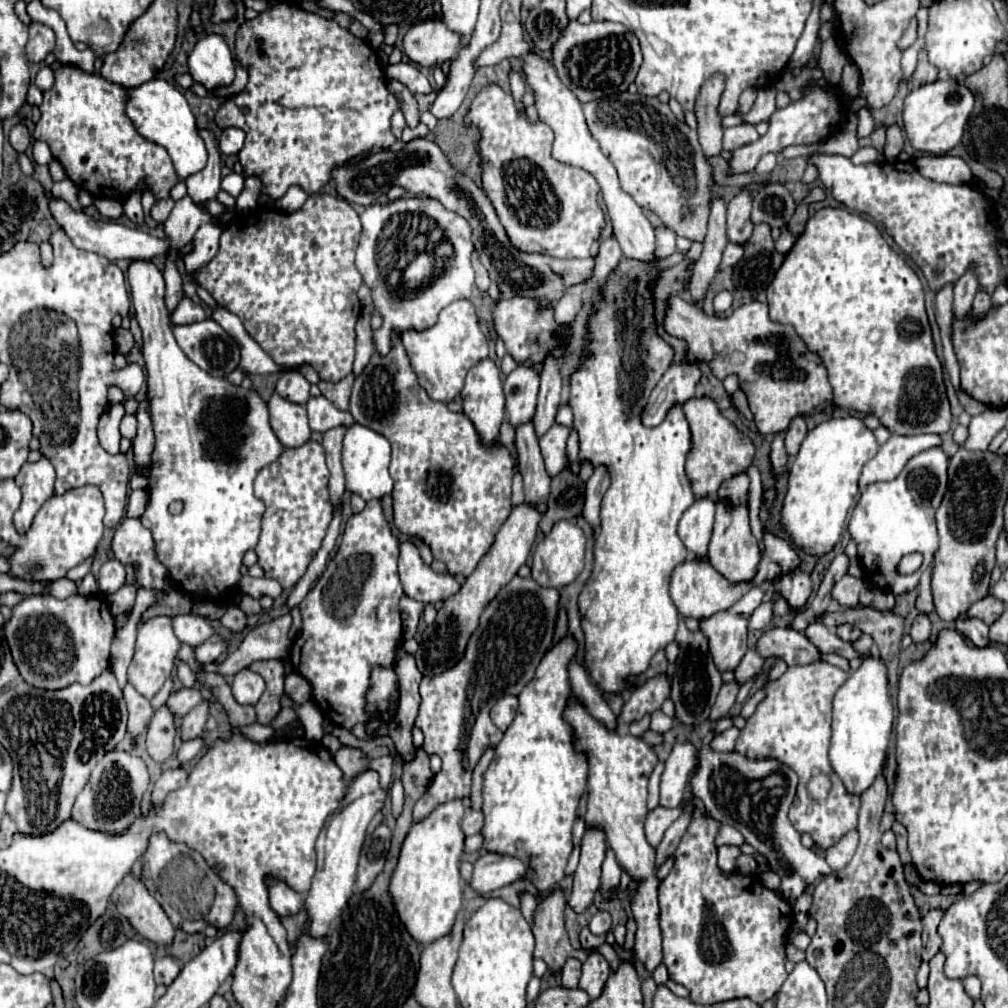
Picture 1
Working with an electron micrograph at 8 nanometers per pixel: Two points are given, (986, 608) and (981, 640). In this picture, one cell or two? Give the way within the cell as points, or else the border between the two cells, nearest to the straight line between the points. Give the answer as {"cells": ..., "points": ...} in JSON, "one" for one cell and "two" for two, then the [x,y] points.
{"cells":"two","points":[[967,614],[968,618],[980,619],[981,621],[984,621],[988,626],[990,626]]}

